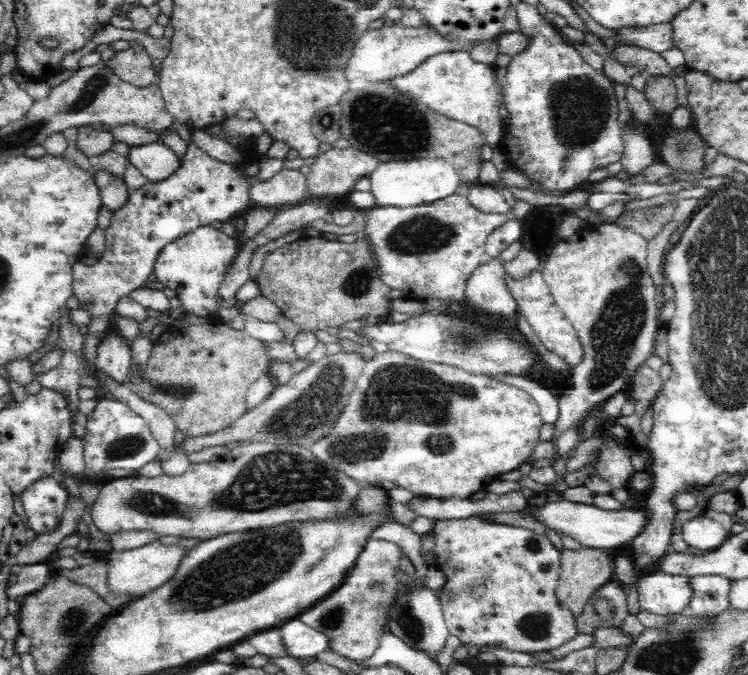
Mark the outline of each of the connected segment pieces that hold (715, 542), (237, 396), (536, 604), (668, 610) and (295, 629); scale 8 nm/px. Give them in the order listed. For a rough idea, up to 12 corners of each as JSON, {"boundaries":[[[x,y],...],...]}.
{"boundaries":[[[704,513],[683,525],[686,544],[716,550],[729,535]],[[212,316],[170,321],[128,386],[186,438],[228,428],[266,346]],[[436,522],[450,634],[530,654],[576,636],[546,536]],[[659,568],[640,576],[641,608],[662,616],[686,609],[687,576]],[[302,622],[278,627],[282,656],[317,658],[328,637]]]}

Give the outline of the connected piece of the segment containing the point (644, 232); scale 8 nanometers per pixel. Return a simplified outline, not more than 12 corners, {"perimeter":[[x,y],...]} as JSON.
{"perimeter":[[676,201],[636,210],[625,207],[612,223],[647,242],[673,221]]}

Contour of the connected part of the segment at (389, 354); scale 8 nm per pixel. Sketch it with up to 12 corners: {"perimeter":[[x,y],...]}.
{"perimeter":[[378,352],[311,452],[468,499],[539,443],[526,391]]}

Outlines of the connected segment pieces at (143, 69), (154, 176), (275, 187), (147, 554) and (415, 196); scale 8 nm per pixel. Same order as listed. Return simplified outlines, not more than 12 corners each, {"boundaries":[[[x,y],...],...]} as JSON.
{"boundaries":[[[132,42],[104,65],[133,86],[157,83],[152,58]],[[160,140],[131,147],[127,159],[150,183],[182,162]],[[284,167],[249,188],[253,205],[288,209],[313,200],[307,176]],[[157,540],[105,556],[109,590],[134,599],[176,574],[187,551]],[[441,158],[381,162],[370,174],[378,207],[453,195],[460,180]]]}

